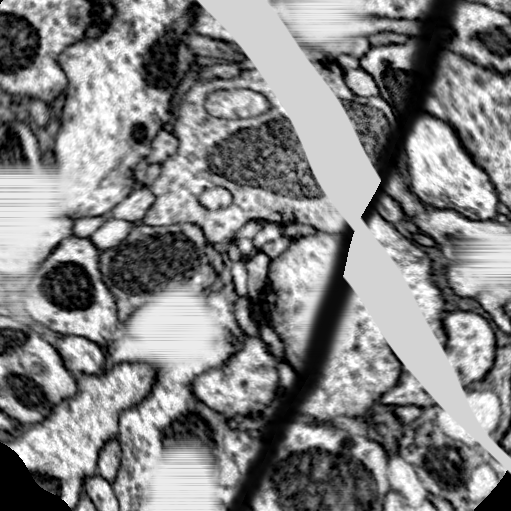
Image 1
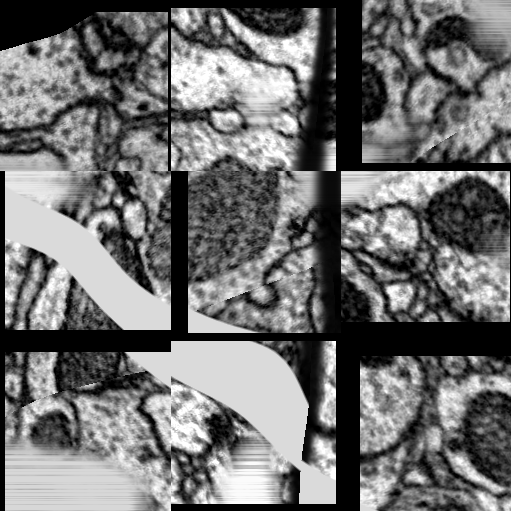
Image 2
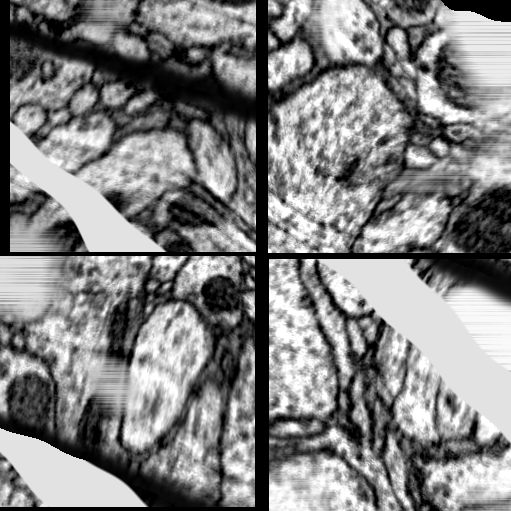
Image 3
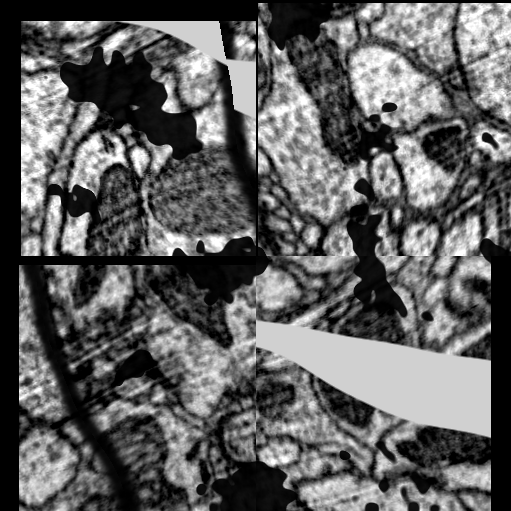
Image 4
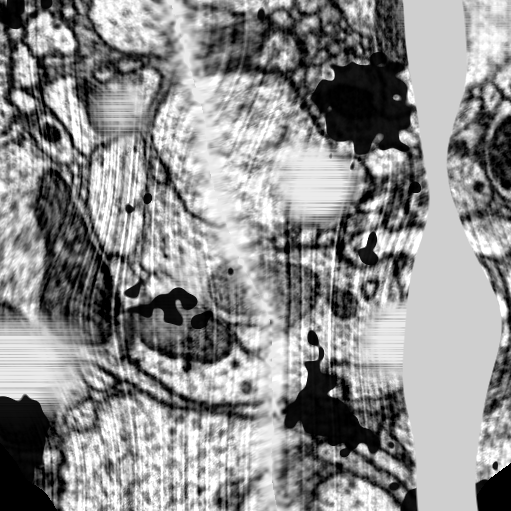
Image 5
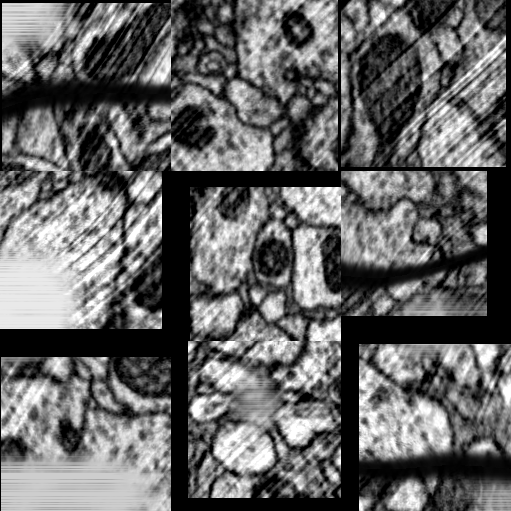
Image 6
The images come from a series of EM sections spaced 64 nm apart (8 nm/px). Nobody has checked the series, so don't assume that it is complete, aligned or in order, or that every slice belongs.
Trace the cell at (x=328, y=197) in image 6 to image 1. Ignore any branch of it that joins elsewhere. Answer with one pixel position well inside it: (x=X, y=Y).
(x=446, y=176)

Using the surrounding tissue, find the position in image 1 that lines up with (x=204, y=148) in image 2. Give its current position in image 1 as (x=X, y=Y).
(x=204, y=135)

